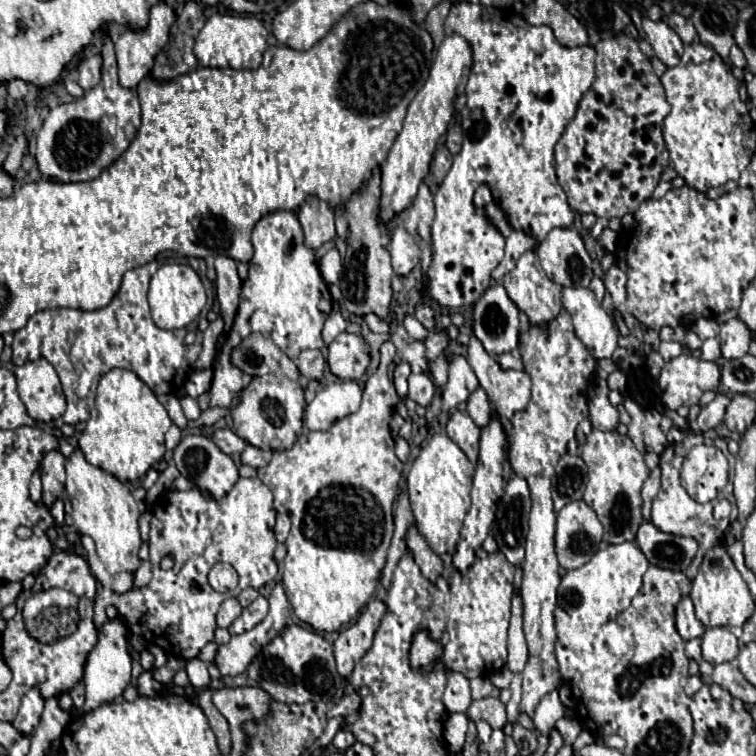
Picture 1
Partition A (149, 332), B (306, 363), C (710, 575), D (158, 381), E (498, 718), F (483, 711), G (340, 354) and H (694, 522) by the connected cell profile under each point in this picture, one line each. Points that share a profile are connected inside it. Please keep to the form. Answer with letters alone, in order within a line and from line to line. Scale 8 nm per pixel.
A D
B
C
E F
G
H

